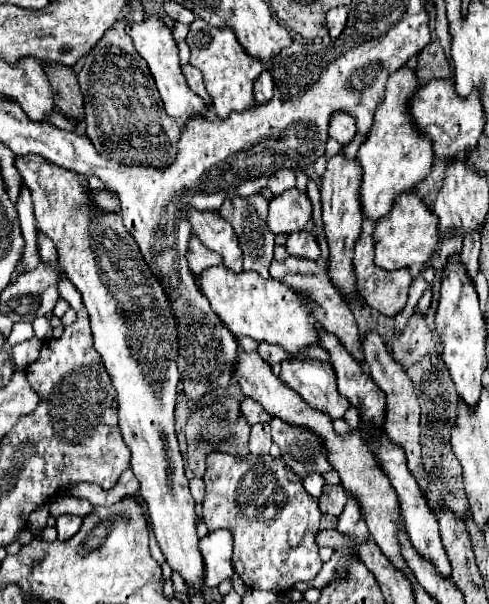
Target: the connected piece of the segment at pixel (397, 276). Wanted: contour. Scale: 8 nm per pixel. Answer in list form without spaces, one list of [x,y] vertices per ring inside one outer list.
[[[361,233],[359,241],[355,243],[355,259],[353,259],[355,275],[357,275],[357,281],[359,281],[357,283],[359,295],[363,297],[363,301],[367,301],[369,307],[377,309],[379,313],[383,313],[387,317],[395,317],[397,313],[403,311],[403,307],[407,303],[407,291],[409,291],[409,285],[413,281],[413,275],[411,275],[411,271],[407,267],[397,269],[397,271],[379,269],[379,267],[375,267],[373,257],[375,257],[375,241],[373,241],[371,235]]]

